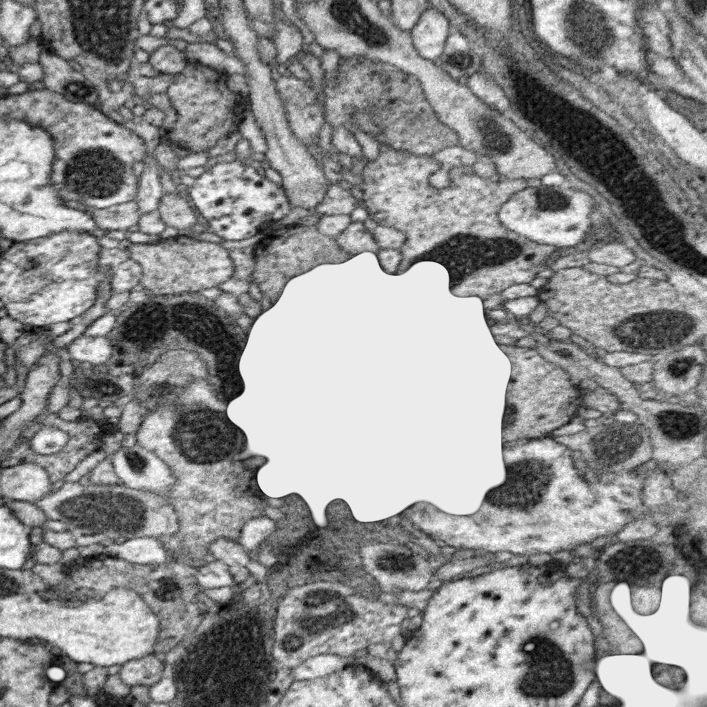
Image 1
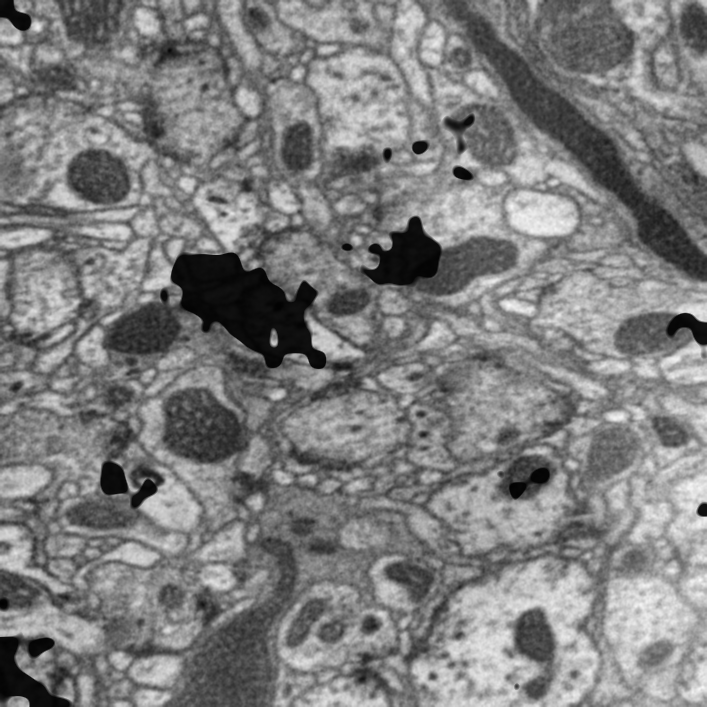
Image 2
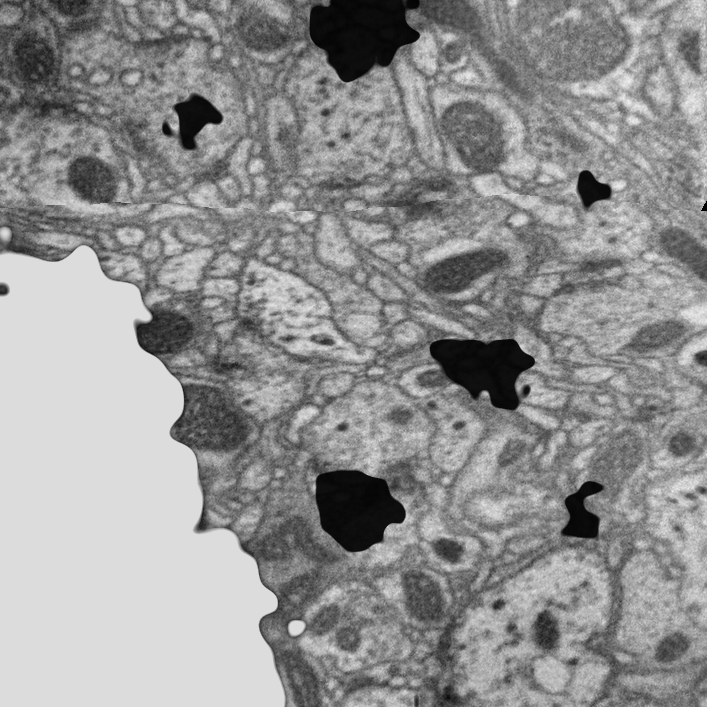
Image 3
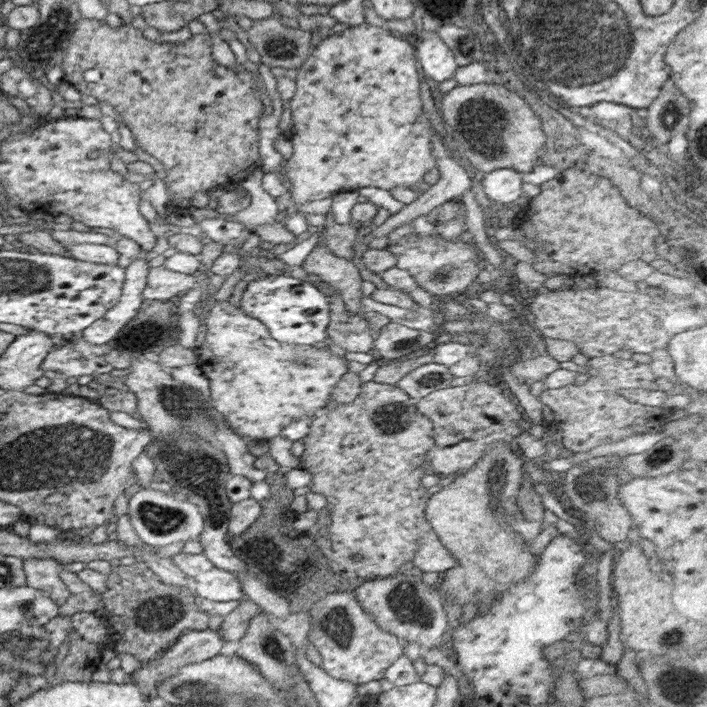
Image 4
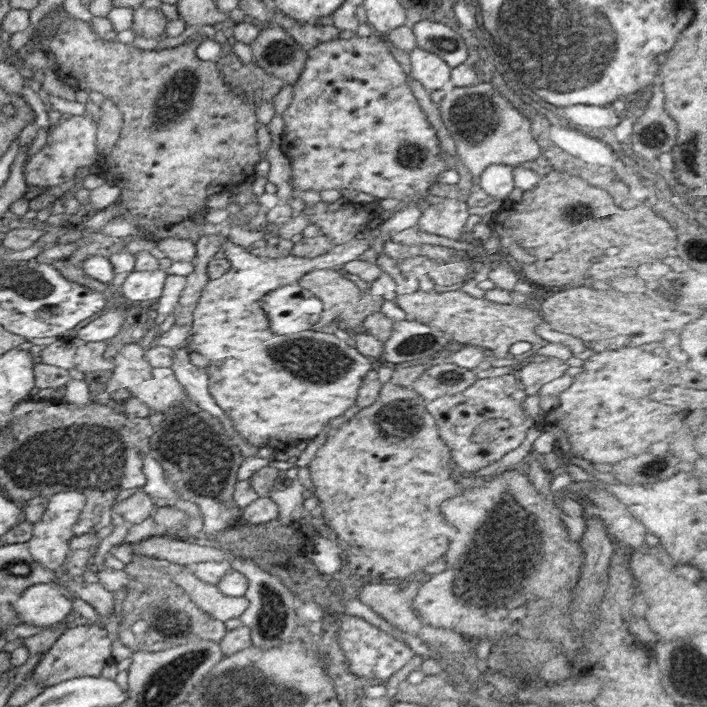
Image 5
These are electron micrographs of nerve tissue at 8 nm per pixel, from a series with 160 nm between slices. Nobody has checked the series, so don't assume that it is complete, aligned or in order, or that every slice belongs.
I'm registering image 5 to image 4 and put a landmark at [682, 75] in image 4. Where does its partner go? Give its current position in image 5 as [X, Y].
[672, 78]

